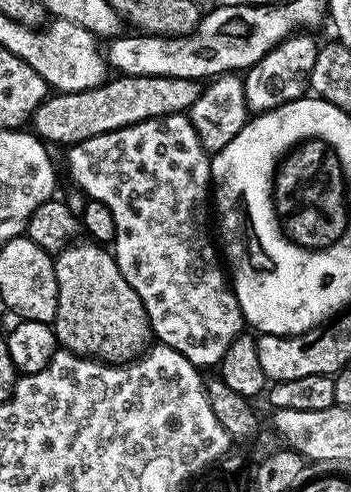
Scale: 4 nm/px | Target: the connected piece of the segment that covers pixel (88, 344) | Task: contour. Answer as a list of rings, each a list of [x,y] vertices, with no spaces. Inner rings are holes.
[[[70,244],[56,254],[53,266],[57,280],[57,314],[51,323],[53,332],[68,352],[82,359],[100,361],[109,367],[124,367],[145,356],[154,340],[153,329],[149,326],[149,316],[139,295],[135,295],[131,283],[123,279],[117,258],[108,248],[88,244]]]

